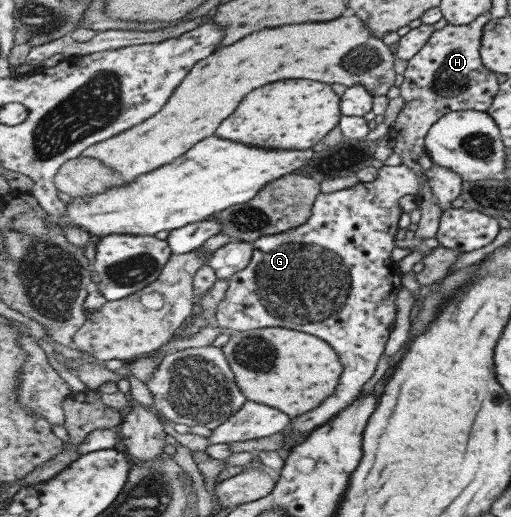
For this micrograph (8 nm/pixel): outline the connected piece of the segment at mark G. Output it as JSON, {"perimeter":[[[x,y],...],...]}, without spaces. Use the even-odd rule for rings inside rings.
{"perimeter":[[[408,165],[382,166],[373,182],[358,182],[348,189],[322,193],[308,222],[301,227],[258,238],[253,243],[255,253],[246,269],[229,279],[226,298],[218,305],[218,324],[237,332],[268,327],[292,327],[323,338],[335,347],[344,365],[343,376],[336,393],[315,409],[292,419],[286,431],[287,445],[293,447],[318,427],[332,421],[348,409],[359,397],[366,382],[370,382],[382,360],[386,342],[396,326],[396,294],[403,288],[403,272],[392,260],[392,252],[399,245],[400,219],[403,215],[400,198],[417,195],[421,182],[418,171]]]}

